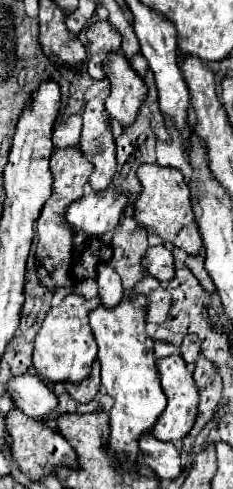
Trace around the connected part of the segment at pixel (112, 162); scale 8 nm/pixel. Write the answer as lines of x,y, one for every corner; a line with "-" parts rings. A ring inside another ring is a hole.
108,90
84,106
84,126
78,146
82,154
94,162
94,172
88,180
94,192
106,190
116,172
116,146
110,132
110,116
104,108
106,96

